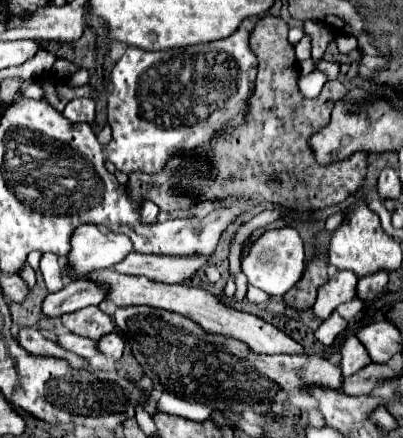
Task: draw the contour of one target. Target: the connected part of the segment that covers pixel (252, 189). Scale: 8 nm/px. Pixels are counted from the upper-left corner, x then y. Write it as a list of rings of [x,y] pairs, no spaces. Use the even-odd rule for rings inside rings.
[[[263,16],[251,28],[249,42],[251,42],[251,50],[259,58],[259,74],[255,80],[253,96],[249,98],[251,108],[249,108],[249,122],[245,124],[245,128],[237,130],[237,134],[223,134],[221,138],[215,138],[209,146],[201,146],[201,150],[193,150],[193,154],[181,154],[181,158],[173,158],[173,162],[169,162],[169,166],[165,166],[161,174],[153,174],[153,176],[129,174],[127,186],[132,200],[137,203],[153,200],[159,204],[161,210],[171,212],[177,208],[191,208],[197,202],[217,202],[223,198],[255,196],[303,214],[339,204],[357,192],[357,188],[365,182],[367,176],[367,152],[355,152],[345,160],[329,162],[323,166],[315,160],[315,152],[309,146],[311,136],[329,124],[331,110],[335,102],[347,96],[347,88],[339,80],[335,80],[335,82],[327,82],[317,98],[313,100],[301,98],[301,92],[297,90],[299,70],[297,70],[295,50],[287,42],[287,32],[289,26],[277,16]]]

